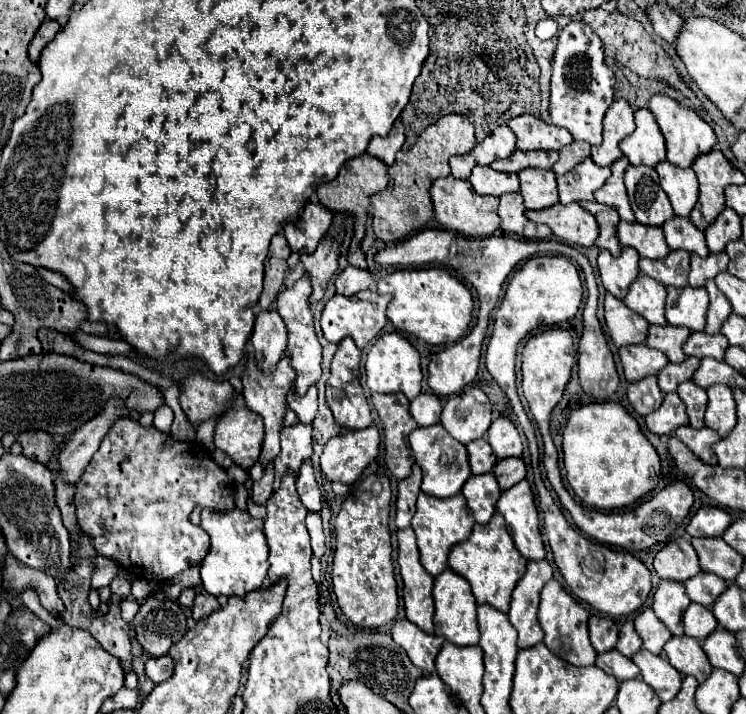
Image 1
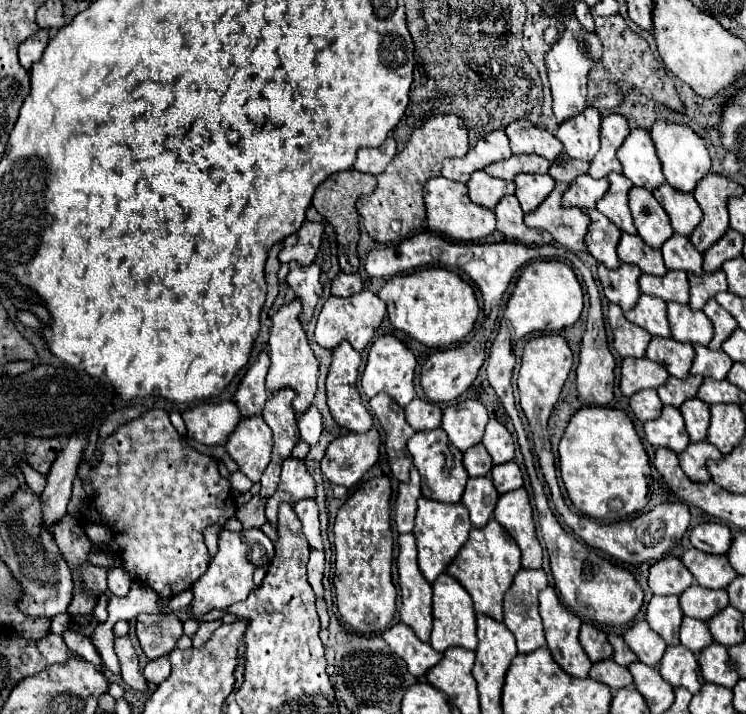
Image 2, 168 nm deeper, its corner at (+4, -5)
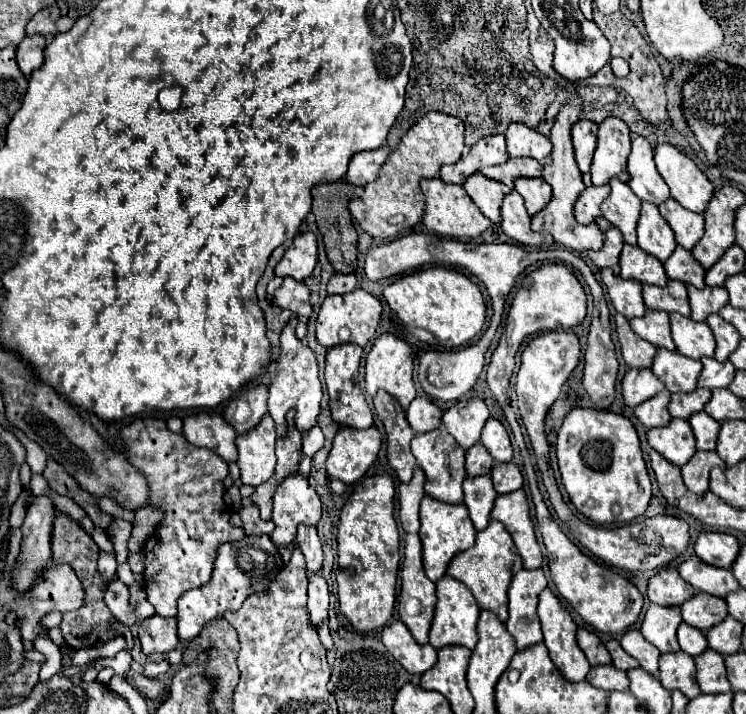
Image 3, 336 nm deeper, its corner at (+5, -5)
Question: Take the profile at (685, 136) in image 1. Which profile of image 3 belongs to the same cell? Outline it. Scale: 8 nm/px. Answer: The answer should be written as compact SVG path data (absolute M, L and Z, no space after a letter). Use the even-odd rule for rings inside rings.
M667 143L655 147L655 163L671 189L671 197L693 213L705 213L715 189L697 165Z

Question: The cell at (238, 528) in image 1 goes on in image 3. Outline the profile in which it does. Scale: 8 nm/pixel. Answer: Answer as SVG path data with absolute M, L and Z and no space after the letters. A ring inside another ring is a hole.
M267 535L243 539L237 545L237 549L233 543L220 545L217 550L211 581L199 589L185 591L179 597L179 603L177 603L179 605L179 615L177 615L179 639L181 641L195 639L195 635L199 635L199 631L205 627L205 623L209 623L211 619L223 617L225 611L239 609L249 595L267 591L269 583L275 581L275 577L279 575L281 569L283 569L283 559L279 555L279 549L273 545L273 541ZM237 553L241 555L239 557L241 561L237 561Z

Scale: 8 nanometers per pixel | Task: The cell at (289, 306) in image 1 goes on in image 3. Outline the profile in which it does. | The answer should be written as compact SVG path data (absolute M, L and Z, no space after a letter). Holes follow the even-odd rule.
M291 315L289 323L285 325L283 333L281 333L281 357L277 361L277 373L271 379L269 385L269 413L275 419L277 425L277 437L281 437L283 433L287 433L287 419L285 415L295 409L295 427L301 433L307 433L311 427L317 425L317 417L319 417L319 403L321 403L321 383L319 383L319 367L315 361L313 351L303 345L297 337L295 337L295 325L297 319L295 315Z

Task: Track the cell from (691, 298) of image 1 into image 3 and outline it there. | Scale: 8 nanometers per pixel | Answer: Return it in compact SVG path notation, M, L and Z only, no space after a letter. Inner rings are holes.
M679 313L671 315L671 333L677 345L677 351L691 359L713 357L715 339L707 323L697 323Z

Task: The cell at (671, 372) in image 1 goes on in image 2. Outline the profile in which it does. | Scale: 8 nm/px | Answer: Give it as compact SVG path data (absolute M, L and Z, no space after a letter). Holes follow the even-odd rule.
M688 375L688 379L672 379L672 377L668 377L668 381L658 387L658 395L660 395L664 405L680 407L686 399L696 397L696 391L698 391L702 379L704 377L700 377L700 375Z

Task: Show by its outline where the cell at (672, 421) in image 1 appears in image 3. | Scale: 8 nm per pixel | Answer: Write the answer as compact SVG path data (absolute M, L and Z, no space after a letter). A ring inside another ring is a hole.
M671 419L667 427L647 431L649 445L673 465L685 465L697 451L691 425L683 419Z

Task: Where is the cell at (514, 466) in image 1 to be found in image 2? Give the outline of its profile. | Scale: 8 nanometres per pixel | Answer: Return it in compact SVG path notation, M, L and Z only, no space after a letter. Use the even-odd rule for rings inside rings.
M514 461L502 463L502 465L494 465L490 473L492 473L494 487L496 487L496 491L500 495L522 487L522 473L520 473L520 467Z

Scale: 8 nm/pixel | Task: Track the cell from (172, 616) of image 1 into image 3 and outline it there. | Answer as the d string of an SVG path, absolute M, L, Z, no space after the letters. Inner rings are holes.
M159 615L147 617L139 623L139 641L145 655L169 653L177 647L177 619L165 619Z

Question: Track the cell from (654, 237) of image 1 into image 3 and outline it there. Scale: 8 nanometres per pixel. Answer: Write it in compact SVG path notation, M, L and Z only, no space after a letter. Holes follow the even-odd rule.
M623 245L621 251L621 277L623 279L635 279L639 283L647 283L647 285L657 285L663 287L667 283L667 275L663 269L663 263L657 261L655 257L643 253L639 247L631 247L631 245Z

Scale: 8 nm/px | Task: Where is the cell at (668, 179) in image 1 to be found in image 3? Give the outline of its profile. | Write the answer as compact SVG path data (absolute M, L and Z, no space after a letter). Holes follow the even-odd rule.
M673 199L661 203L659 213L673 229L675 241L679 247L691 251L703 237L703 215L691 213L685 207L679 207L679 203L675 203Z

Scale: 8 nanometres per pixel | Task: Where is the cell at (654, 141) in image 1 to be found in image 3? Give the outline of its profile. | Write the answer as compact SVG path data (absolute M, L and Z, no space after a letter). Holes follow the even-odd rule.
M635 137L631 141L631 153L627 169L631 173L629 187L633 193L647 203L659 205L665 203L671 195L667 191L667 183L663 183L663 177L659 175L655 161L653 161L653 147L647 139Z

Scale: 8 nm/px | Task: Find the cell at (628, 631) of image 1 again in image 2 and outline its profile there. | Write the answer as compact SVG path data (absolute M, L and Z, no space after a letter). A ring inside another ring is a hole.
M608 635L608 641L610 641L612 647L614 647L612 659L614 659L618 665L630 665L630 663L638 661L638 659L636 659L636 653L624 643L622 635Z

